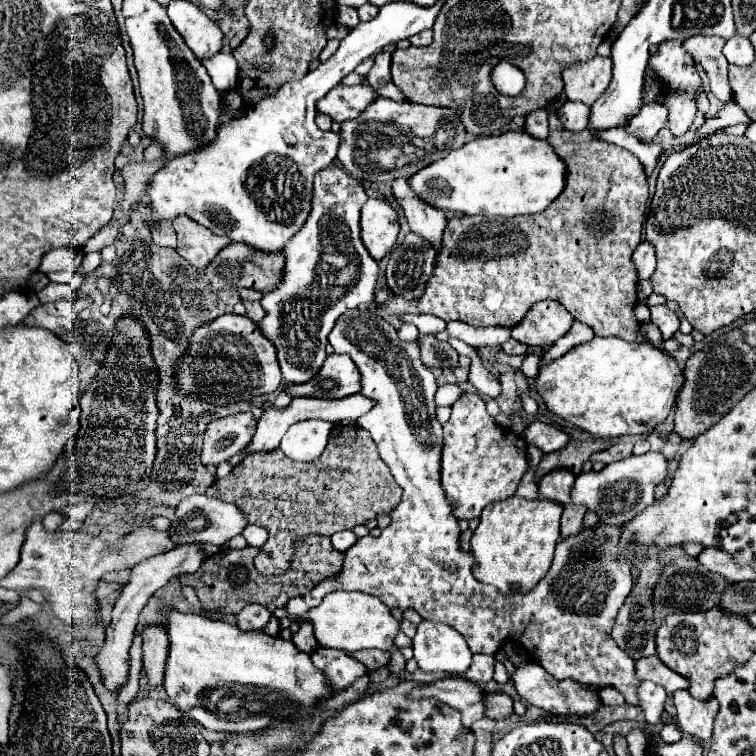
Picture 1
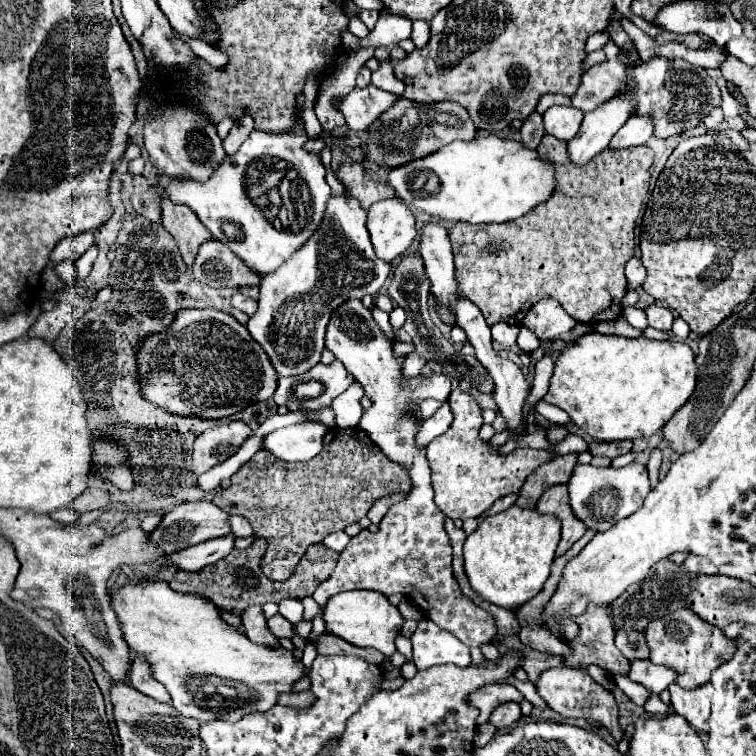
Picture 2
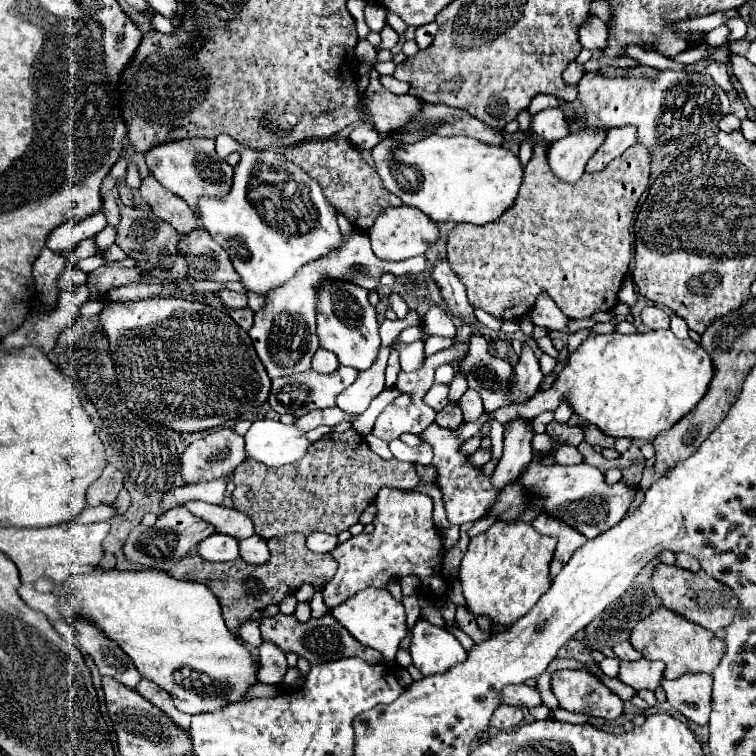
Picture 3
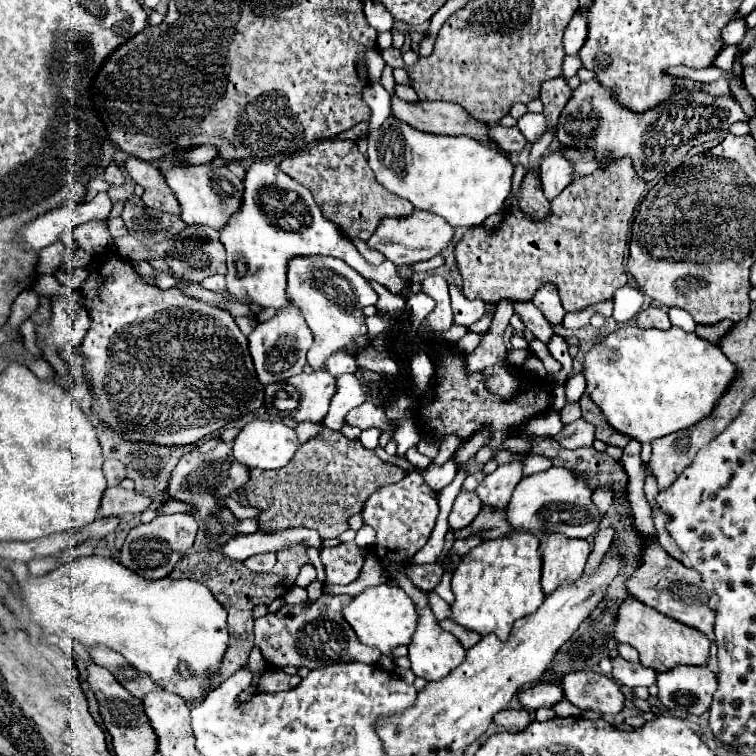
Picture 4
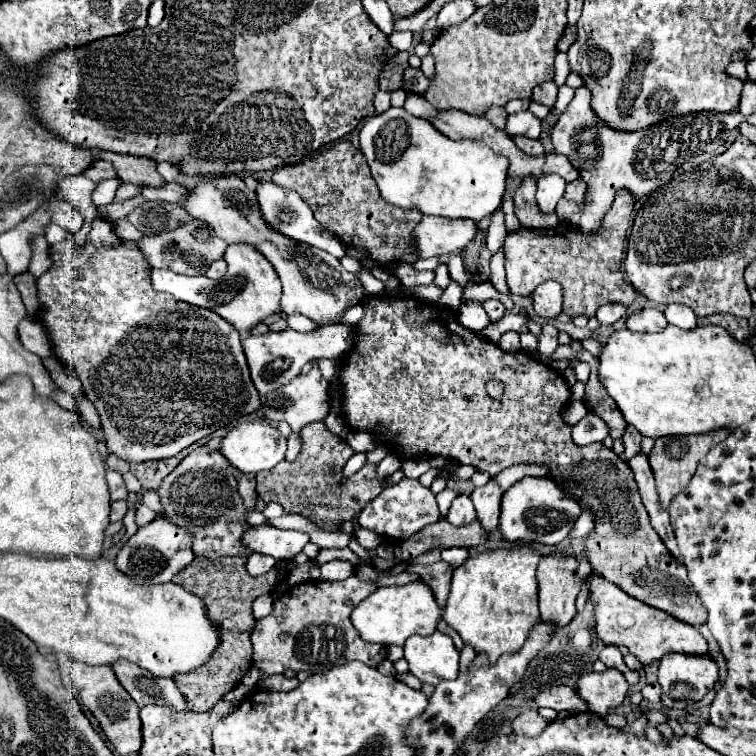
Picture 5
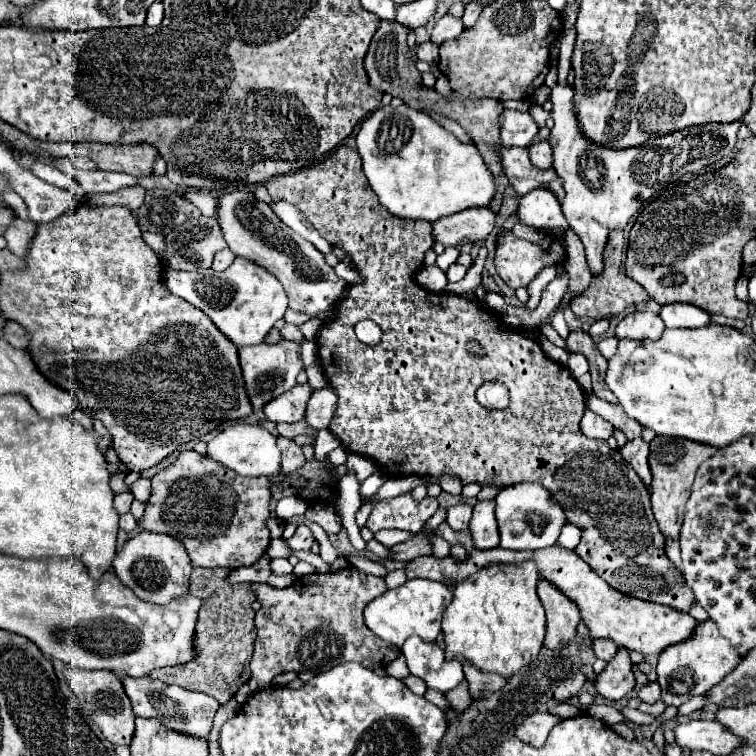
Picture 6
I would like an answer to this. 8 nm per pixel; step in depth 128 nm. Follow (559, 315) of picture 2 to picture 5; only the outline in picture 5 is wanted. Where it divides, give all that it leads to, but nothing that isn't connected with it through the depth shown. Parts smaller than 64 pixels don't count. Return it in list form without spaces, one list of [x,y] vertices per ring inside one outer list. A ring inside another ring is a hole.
[[[554,280],[542,282],[534,292],[534,312],[540,318],[554,318],[556,314],[562,312],[562,286],[556,284]]]

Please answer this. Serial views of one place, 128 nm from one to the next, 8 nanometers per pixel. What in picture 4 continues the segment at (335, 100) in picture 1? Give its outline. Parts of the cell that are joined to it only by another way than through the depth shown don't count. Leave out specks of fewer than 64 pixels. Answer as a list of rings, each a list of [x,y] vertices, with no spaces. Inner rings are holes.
[[[368,52],[368,68],[370,68],[370,78],[378,82],[378,70],[384,70],[386,62],[378,52]],[[392,96],[392,114],[406,124],[446,136],[472,136],[480,144],[502,152],[502,148],[490,138],[490,126],[472,118],[462,106],[454,102],[420,102],[420,104],[404,104],[400,98]]]

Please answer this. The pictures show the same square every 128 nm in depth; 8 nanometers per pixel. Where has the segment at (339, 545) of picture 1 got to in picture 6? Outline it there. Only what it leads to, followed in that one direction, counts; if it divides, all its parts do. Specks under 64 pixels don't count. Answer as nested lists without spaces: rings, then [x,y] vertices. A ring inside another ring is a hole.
[[[298,526],[296,534],[290,540],[286,540],[286,544],[292,550],[310,550],[314,542],[316,542],[316,538],[314,538],[314,534],[312,534],[312,530],[308,526]]]

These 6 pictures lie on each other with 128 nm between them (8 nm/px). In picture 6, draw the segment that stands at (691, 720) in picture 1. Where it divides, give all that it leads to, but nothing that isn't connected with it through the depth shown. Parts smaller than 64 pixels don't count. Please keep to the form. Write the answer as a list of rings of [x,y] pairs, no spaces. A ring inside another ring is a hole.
[[[710,618],[700,622],[688,640],[682,644],[672,644],[660,652],[656,674],[658,684],[662,686],[662,702],[666,706],[680,706],[690,698],[704,694],[708,688],[728,676],[740,662],[742,654],[726,638],[720,636],[718,626]]]

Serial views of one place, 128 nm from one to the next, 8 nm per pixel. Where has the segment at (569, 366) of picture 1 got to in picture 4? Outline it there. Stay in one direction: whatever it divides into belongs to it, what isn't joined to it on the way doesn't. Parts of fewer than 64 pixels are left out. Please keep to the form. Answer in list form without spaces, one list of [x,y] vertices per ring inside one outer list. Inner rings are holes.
[[[622,326],[608,334],[586,354],[584,374],[586,392],[610,420],[608,424],[612,424],[618,432],[624,432],[644,444],[678,430],[686,430],[708,418],[716,408],[718,400],[734,384],[738,368],[726,358],[720,344],[700,338],[696,332],[688,334],[680,328],[640,330],[638,326]],[[448,436],[442,444],[440,444],[440,450],[438,450],[438,456],[434,458],[434,462],[436,464],[446,464],[448,460],[450,460],[450,456],[458,450],[458,446],[460,446],[460,440],[456,438],[456,436]]]

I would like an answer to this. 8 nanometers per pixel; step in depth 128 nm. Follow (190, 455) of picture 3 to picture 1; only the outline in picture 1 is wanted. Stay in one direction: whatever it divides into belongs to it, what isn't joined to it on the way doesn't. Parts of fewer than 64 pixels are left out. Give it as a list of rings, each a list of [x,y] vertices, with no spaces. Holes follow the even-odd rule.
[[[250,412],[226,416],[208,424],[200,460],[204,466],[220,464],[250,444],[256,432],[256,418]]]

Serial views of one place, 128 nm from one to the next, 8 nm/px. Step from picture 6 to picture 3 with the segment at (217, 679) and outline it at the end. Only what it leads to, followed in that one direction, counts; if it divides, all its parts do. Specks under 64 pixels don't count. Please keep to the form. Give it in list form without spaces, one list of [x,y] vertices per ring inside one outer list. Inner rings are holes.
[[[300,532],[270,538],[270,562],[264,566],[250,566],[242,558],[236,562],[208,562],[198,554],[190,554],[174,562],[168,574],[176,580],[194,580],[206,584],[222,606],[228,630],[238,638],[238,628],[250,620],[252,612],[268,604],[280,604],[286,596],[294,594],[302,582],[310,582],[318,590],[318,578],[330,580],[336,572],[336,562],[330,554],[314,554],[306,548],[306,536]]]

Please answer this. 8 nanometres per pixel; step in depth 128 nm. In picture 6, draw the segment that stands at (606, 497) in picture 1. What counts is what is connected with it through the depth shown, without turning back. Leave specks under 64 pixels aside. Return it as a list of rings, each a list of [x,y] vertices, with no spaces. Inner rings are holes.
[[[514,484],[496,496],[496,520],[500,530],[500,546],[508,550],[538,550],[554,546],[560,528],[566,524],[564,510],[542,484]]]

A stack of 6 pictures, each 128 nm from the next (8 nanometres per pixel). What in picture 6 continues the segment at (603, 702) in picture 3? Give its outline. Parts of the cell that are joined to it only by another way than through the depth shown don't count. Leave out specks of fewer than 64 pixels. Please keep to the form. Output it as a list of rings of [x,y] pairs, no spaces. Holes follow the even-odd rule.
[[[620,648],[616,656],[608,662],[608,666],[596,678],[596,690],[608,700],[620,700],[628,696],[636,686],[636,678],[632,672],[630,652]]]

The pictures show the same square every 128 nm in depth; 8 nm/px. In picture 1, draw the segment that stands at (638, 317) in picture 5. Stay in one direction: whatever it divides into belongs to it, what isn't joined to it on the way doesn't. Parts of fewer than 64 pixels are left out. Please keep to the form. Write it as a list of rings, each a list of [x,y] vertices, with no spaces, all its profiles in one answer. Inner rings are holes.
[[[654,306],[654,308],[650,308],[650,312],[652,312],[652,322],[660,328],[664,340],[670,338],[678,330],[678,316],[670,308]]]

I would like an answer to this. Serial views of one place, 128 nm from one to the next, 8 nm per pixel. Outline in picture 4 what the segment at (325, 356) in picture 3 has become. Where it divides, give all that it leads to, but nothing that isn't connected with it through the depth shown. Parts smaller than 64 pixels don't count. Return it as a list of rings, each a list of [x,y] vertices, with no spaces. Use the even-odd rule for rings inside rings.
[[[332,354],[328,360],[326,360],[326,368],[332,376],[340,376],[344,372],[356,372],[358,370],[358,364],[354,360],[354,356],[348,356],[348,354]]]

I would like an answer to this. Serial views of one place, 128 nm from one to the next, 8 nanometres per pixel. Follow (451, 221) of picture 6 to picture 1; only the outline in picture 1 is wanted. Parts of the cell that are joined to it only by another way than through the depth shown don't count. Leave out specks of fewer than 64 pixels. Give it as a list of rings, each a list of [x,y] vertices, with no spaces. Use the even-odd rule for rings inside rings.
[[[370,198],[362,208],[362,240],[374,260],[382,260],[396,244],[400,216],[386,198]]]

